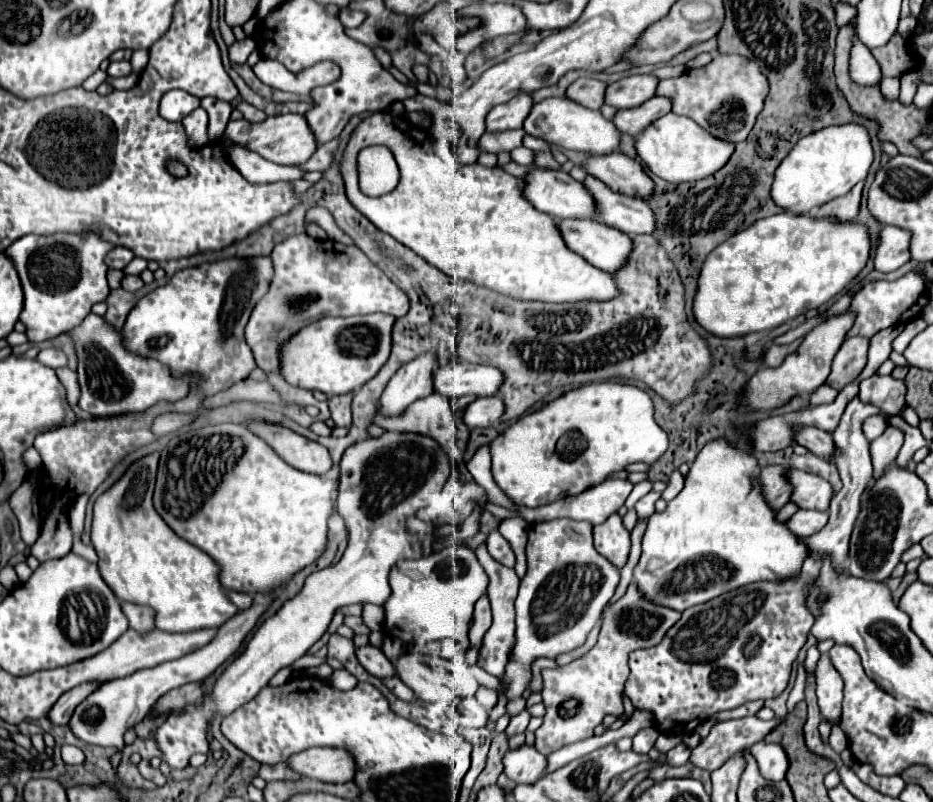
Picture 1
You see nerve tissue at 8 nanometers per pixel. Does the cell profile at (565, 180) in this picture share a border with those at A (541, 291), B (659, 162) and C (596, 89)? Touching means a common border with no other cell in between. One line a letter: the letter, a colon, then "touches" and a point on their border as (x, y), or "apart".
A: touches (534, 205)
B: apart
C: apart

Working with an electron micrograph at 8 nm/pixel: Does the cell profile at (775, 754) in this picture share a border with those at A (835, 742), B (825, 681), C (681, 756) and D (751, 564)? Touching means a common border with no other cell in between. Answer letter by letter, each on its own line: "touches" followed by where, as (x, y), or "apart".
A: apart
B: apart
C: apart
D: apart

